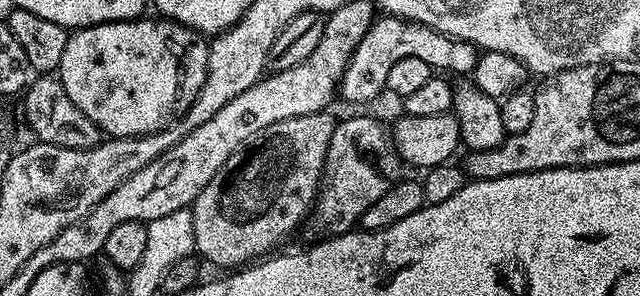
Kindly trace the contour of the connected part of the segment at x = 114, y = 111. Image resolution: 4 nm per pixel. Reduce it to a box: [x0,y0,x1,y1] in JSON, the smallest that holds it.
[59,19,209,138]

